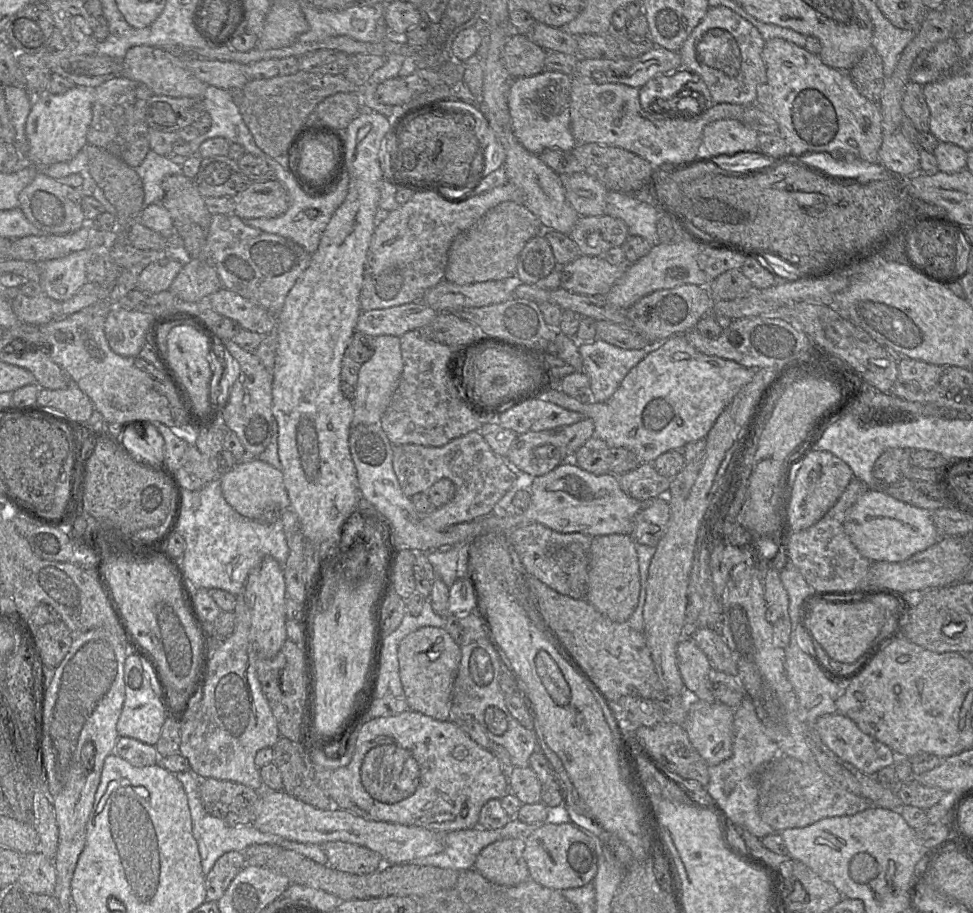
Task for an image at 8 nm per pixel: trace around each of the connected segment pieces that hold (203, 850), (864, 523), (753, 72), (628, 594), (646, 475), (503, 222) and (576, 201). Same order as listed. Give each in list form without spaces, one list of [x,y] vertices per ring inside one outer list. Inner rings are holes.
[[[190,771],[178,772],[175,774],[177,779],[183,785],[187,796],[188,808],[192,821],[192,835],[196,840],[201,859],[201,867],[204,876],[206,876],[213,867],[216,860],[229,851],[243,851],[246,847],[253,844],[271,844],[283,847],[297,852],[314,862],[321,865],[328,865],[327,856],[322,845],[300,843],[282,838],[281,836],[269,833],[263,833],[256,829],[252,824],[229,826],[221,819],[208,814],[201,803],[198,776]]]
[[[868,488],[847,510],[844,531],[862,556],[870,561],[886,562],[903,561],[935,544],[941,537],[930,510],[897,500],[882,488]]]
[[[709,7],[707,13],[694,28],[679,50],[682,67],[697,74],[707,85],[714,103],[730,103],[742,106],[755,105],[758,86],[766,81],[766,67],[762,50],[766,40],[750,22],[727,7]]]
[[[610,534],[592,537],[586,600],[609,619],[625,622],[637,607],[639,592],[638,555],[635,541],[630,535]]]
[[[641,463],[635,469],[617,477],[622,491],[642,502],[666,497],[672,479],[660,475],[653,463]]]
[[[513,201],[501,202],[454,238],[448,250],[445,279],[465,285],[513,277],[525,244],[536,235],[545,237],[545,232],[551,230],[554,229],[544,227],[525,205]]]
[[[585,172],[560,175],[570,205],[579,216],[605,214],[608,189],[594,176]]]

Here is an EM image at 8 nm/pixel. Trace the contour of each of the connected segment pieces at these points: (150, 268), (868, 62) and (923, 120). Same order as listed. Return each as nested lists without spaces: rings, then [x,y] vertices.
[[[166,259],[149,264],[139,276],[136,289],[148,293],[168,290],[182,269],[184,261]]]
[[[870,46],[848,72],[858,92],[874,103],[880,102],[885,84],[883,62],[873,46]]]
[[[913,81],[906,85],[902,99],[902,111],[920,133],[930,132],[930,111],[922,85]]]

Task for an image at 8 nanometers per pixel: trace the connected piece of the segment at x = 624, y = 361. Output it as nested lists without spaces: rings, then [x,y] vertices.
[[[601,339],[581,344],[578,350],[595,402],[608,400],[627,373],[648,353],[648,349],[623,349]]]

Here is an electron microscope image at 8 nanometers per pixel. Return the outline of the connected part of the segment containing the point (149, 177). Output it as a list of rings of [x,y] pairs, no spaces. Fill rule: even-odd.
[[[152,150],[148,152],[145,160],[135,170],[143,182],[144,209],[151,204],[161,204],[164,196],[162,181],[166,176],[182,173],[181,166]]]

